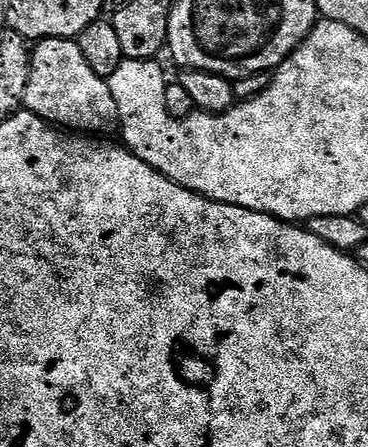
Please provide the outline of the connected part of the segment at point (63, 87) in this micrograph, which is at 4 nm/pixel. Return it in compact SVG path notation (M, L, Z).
M40 38L34 43L31 51L31 71L29 72L29 88L25 88L23 110L44 118L56 128L66 128L71 132L86 132L91 136L107 134L110 130L118 131L119 113L117 100L113 100L113 92L108 79L102 78L90 67L89 60L73 38Z

